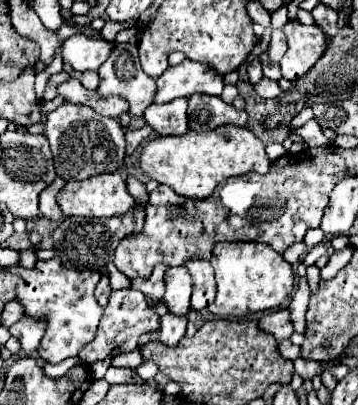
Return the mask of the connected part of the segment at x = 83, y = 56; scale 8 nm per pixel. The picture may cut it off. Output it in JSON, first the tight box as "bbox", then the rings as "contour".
{"bbox":[62,35,114,69],"contour":[[[72,35],[62,43],[62,57],[72,69],[98,69],[112,53],[114,43],[106,41],[102,35]]]}

